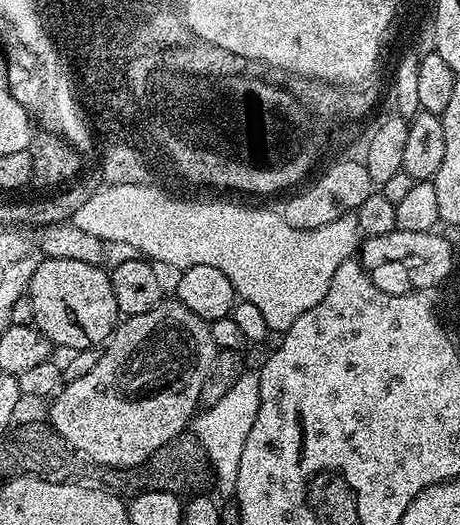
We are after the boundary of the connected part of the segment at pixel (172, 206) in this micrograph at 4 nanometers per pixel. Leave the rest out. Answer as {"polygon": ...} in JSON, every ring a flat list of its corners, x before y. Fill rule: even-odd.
{"polygon":[[131,187,109,190,99,197,89,196,89,200,77,208,73,222,77,228,106,243,103,262,108,267,125,264,125,260,137,260,142,255,155,264,164,262,167,266,176,266,179,272,197,264,209,264,209,268,218,268,220,272,225,272,225,276,229,276,229,284,233,284,236,295,242,301,261,308,261,316,265,316,265,324,271,332,288,330,293,320,301,316,301,312,309,312,313,304,321,304,321,296,329,292,329,283,337,268,352,261,361,246,359,225,354,213,341,215,333,220,333,224,325,224,325,228,298,230,283,219,282,213,258,210,249,204,243,204,238,209,226,206,222,200,215,206,203,206,198,201,194,205,187,205,187,202,173,202,165,198,157,190]]}

